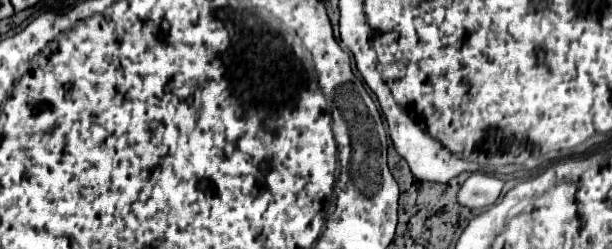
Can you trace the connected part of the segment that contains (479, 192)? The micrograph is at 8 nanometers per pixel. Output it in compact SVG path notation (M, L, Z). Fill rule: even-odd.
M484 172L470 174L470 178L462 184L458 192L458 204L470 210L492 206L500 196L502 186L504 182L496 176L490 176Z

